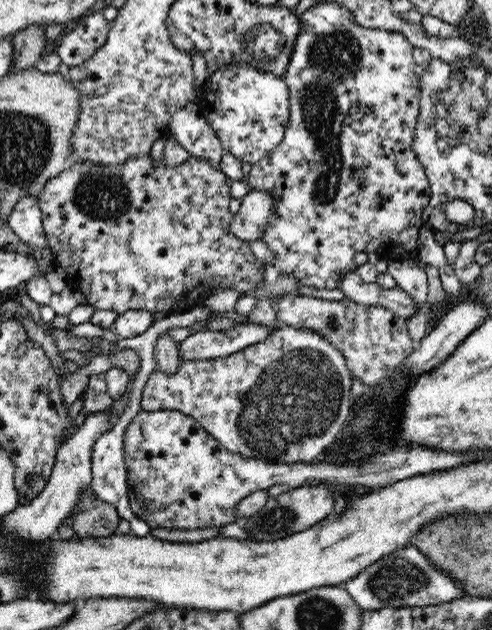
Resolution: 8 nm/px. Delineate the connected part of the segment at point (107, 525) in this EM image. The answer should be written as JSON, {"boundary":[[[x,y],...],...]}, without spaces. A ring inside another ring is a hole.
{"boundary":[[[90,486],[84,488],[80,492],[76,506],[72,508],[72,527],[76,537],[102,538],[118,534],[118,526],[122,519],[116,507],[109,502],[94,498],[94,495]]]}

